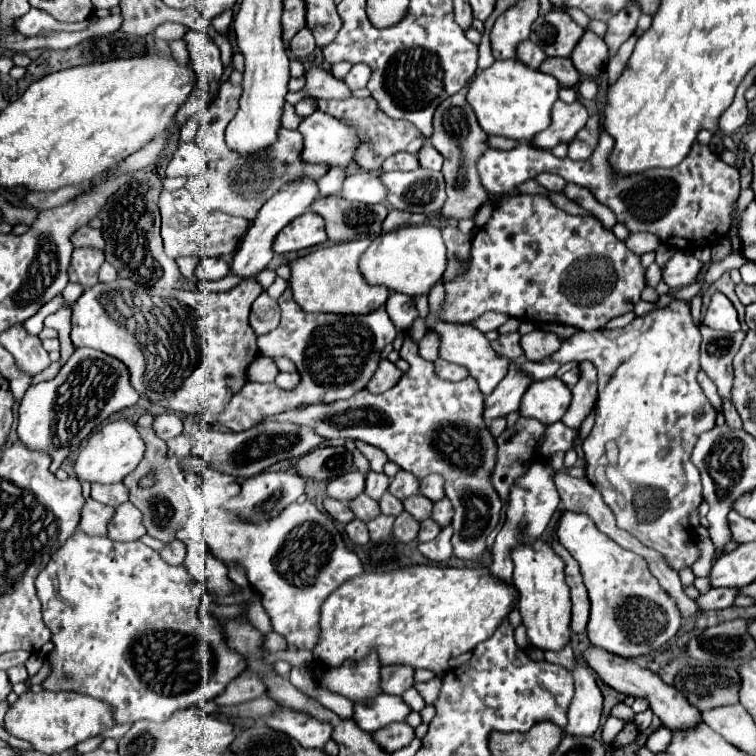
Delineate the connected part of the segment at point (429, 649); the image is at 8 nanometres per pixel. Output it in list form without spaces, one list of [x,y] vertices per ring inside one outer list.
[[[437,563],[411,565],[385,573],[363,573],[349,579],[335,589],[321,607],[321,639],[313,649],[315,661],[337,667],[345,659],[363,659],[371,649],[377,649],[381,665],[411,665],[415,669],[429,669],[437,677],[447,671],[447,661],[461,653],[473,651],[477,643],[489,639],[495,629],[509,617],[517,607],[519,591],[511,583],[495,577],[487,567],[443,567]]]

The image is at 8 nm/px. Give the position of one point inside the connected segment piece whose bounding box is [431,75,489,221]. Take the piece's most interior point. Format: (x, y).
(457, 136)

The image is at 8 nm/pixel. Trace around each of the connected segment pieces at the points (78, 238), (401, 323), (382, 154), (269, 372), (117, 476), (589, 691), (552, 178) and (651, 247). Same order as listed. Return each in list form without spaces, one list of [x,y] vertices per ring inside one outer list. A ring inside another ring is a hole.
[[[89,225],[87,227],[81,227],[71,237],[71,241],[73,241],[75,247],[91,247],[91,249],[99,249],[99,251],[105,249],[105,241],[103,241],[101,229],[91,229]]]
[[[391,293],[385,307],[387,307],[387,313],[389,313],[391,321],[395,323],[395,327],[399,331],[407,331],[419,315],[413,299],[409,295],[403,295],[403,293]]]
[[[349,97],[349,99],[343,99],[343,101],[327,101],[327,99],[319,99],[319,109],[325,111],[325,113],[331,113],[335,117],[343,117],[347,119],[351,125],[357,127],[359,131],[359,137],[361,137],[361,147],[359,151],[355,153],[355,163],[367,171],[377,171],[381,167],[381,163],[397,153],[397,151],[407,151],[407,153],[417,153],[423,143],[425,143],[425,137],[419,133],[419,129],[409,123],[409,121],[397,121],[397,119],[391,119],[387,117],[379,105],[375,103],[373,97],[367,97],[367,99],[357,99],[357,97]]]
[[[259,355],[251,363],[251,367],[247,371],[249,381],[257,381],[257,383],[273,383],[277,375],[279,375],[279,369],[277,369],[275,361],[269,359],[269,357],[265,357],[265,355]]]
[[[113,421],[113,423],[107,423],[101,431],[89,435],[73,469],[75,469],[77,479],[81,479],[81,481],[109,485],[109,483],[123,481],[139,465],[139,461],[143,459],[143,453],[145,453],[145,445],[139,439],[139,433],[133,427],[133,423]]]
[[[577,663],[573,677],[575,677],[575,697],[567,713],[569,723],[565,727],[565,733],[573,737],[591,737],[599,729],[603,695],[595,683],[593,673],[585,665]],[[573,705],[581,705],[581,709]]]
[[[543,173],[543,175],[537,175],[535,179],[539,181],[539,185],[543,185],[549,191],[563,191],[567,185],[567,181],[563,177],[553,175],[553,173]]]
[[[631,233],[631,237],[625,241],[625,245],[637,255],[655,251],[659,247],[659,243],[661,243],[659,237],[651,235],[651,233]]]

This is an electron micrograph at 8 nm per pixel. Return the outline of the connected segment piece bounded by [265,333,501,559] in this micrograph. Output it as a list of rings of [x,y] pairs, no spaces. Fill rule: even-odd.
[[[405,333],[399,353],[409,363],[409,371],[393,389],[381,395],[369,395],[363,389],[345,401],[323,403],[323,407],[303,405],[271,415],[265,421],[311,427],[323,439],[357,439],[381,447],[389,461],[415,473],[417,479],[439,473],[445,479],[445,495],[455,509],[451,521],[455,529],[453,551],[459,559],[479,559],[485,551],[487,535],[499,523],[501,511],[501,499],[491,485],[497,443],[483,419],[485,401],[481,403],[475,379],[465,377],[453,383],[437,377],[433,363],[419,355],[419,347],[409,333]]]

